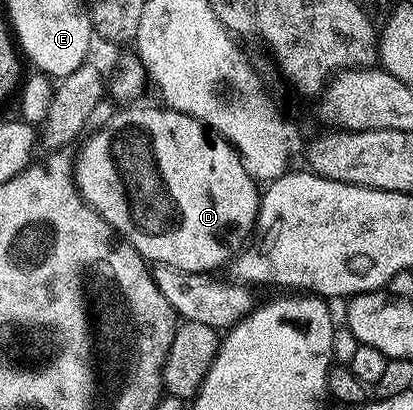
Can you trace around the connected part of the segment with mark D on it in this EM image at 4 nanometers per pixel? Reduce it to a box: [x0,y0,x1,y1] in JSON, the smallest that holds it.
[73,104,259,274]

